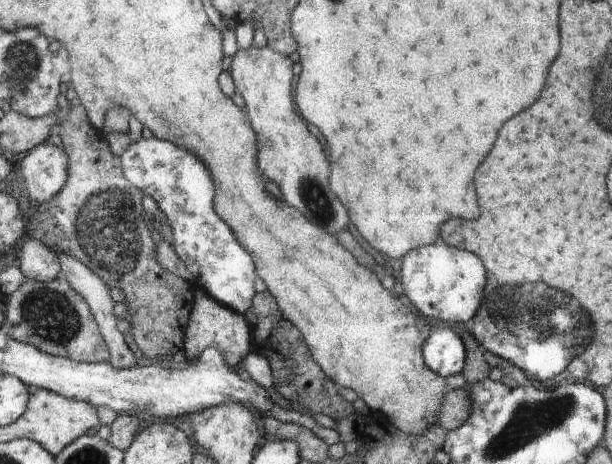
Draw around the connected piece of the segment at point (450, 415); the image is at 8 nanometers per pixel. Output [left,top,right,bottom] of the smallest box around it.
[438,389,472,431]

